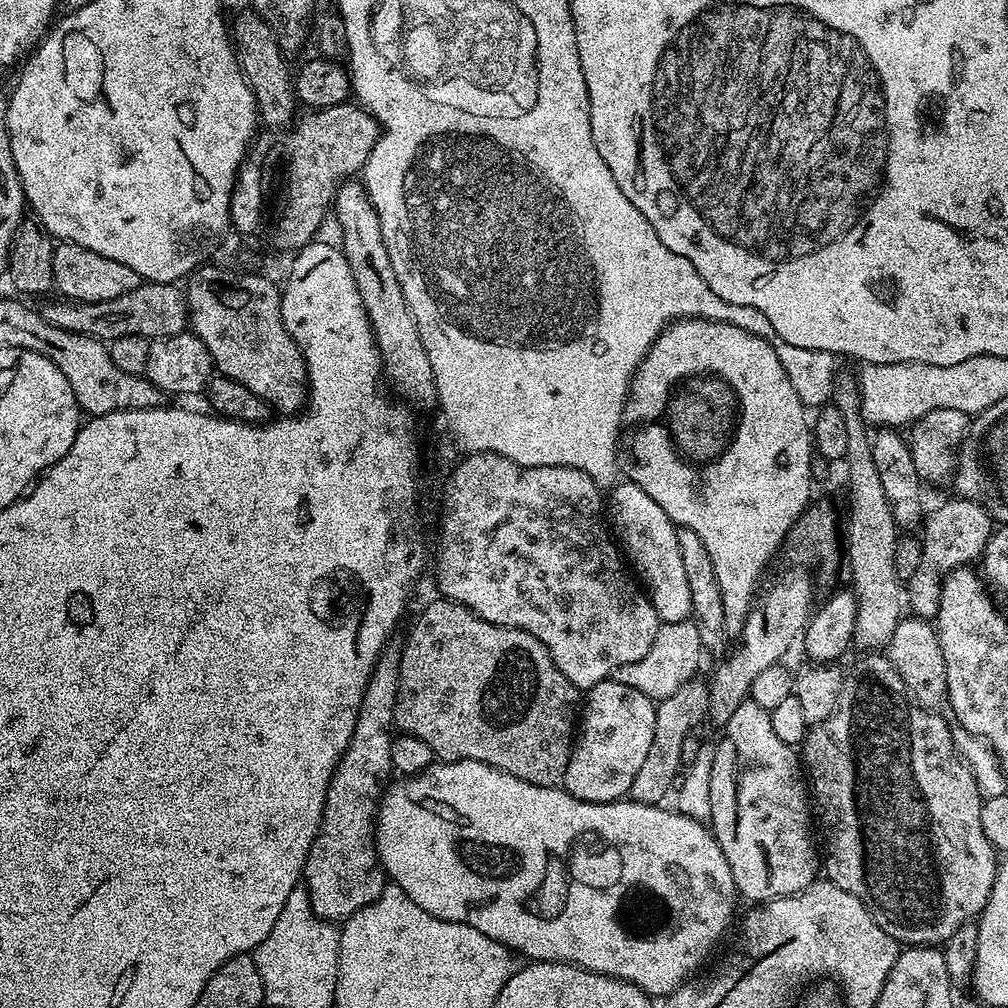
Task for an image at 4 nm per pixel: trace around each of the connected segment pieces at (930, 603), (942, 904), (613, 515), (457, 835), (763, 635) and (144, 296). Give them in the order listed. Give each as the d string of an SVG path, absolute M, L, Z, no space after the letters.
M944 500L925 515L922 521L922 562L918 562L918 570L914 570L906 582L906 608L915 619L935 621L942 578L952 569L971 565L972 560L983 557L993 531L992 516L973 500Z
M864 654L861 660L847 669L842 694L838 698L838 706L824 724L815 725L804 737L802 745L802 760L806 765L806 776L810 781L810 796L814 801L814 812L818 817L818 828L824 831L824 852L822 848L822 872L832 883L842 886L858 902L865 904L878 926L886 930L888 936L893 936L904 946L940 946L949 940L963 924L975 921L984 911L986 902L992 893L996 881L998 865L996 865L997 849L982 834L982 814L980 806L982 797L976 780L972 777L968 765L964 763L952 742L952 735L948 729L949 721L943 720L936 710L920 707L913 702L900 676L896 673L892 663L884 654Z
M620 482L607 493L606 520L631 571L650 593L661 621L665 625L680 624L683 620L685 623L692 614L690 586L686 583L686 569L682 567L682 553L678 551L677 525L673 524L666 510L662 510L662 506L658 506L658 502L637 484Z
M477 760L436 762L433 763L431 768L417 775L401 779L401 781L401 784L395 784L395 782L389 783L386 791L378 801L378 811L376 814L376 854L380 862L380 867L384 869L385 877L391 883L398 885L402 890L406 890L406 894L410 894L410 898L414 898L414 902L418 902L418 906L422 906L422 910L426 910L426 914L434 914L434 918L442 918L450 922L474 926L478 930L482 930L482 934L486 934L486 938L494 938L499 944L504 944L506 947L512 949L513 953L520 955L521 952L522 955L528 956L524 958L527 958L529 961L539 962L542 960L551 960L561 964L576 964L579 968L585 968L591 972L601 972L604 976L614 976L618 980L626 980L638 986L653 998L659 998L659 996L661 998L667 998L685 980L697 975L699 968L696 967L711 954L712 947L723 938L724 931L732 924L732 915L736 912L738 893L736 883L734 882L734 874L730 870L730 862L726 862L726 854L722 854L716 837L712 835L711 827L705 826L699 820L691 820L689 816L683 816L681 812L677 812L671 807L657 806L655 804L639 804L637 800L631 798L611 800L609 804L591 804L585 800L574 798L570 793L565 792L563 787L547 788L546 786L534 786L522 778L514 778L510 774L498 771L494 766L483 764Z
M798 572L786 573L759 604L760 601L749 611L746 626L738 637L740 653L730 657L725 664L718 665L712 676L712 684L707 685L707 719L713 720L717 726L730 722L730 714L734 714L734 710L738 710L738 706L749 695L751 684L758 674L762 674L762 670L781 663L780 652L788 652L803 641L804 630L814 611L812 588L807 578Z
M142 282L130 294L122 294L122 298L114 298L110 302L98 302L97 304L81 304L79 302L60 302L64 304L43 305L44 317L54 326L62 326L66 330L81 332L87 336L94 336L97 340L111 342L122 336L147 336L159 338L161 336L173 336L185 331L189 327L188 298L183 287L176 284L154 284Z

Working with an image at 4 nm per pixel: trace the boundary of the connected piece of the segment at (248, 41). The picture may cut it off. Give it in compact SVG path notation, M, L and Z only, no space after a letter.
M255 10L240 12L236 21L231 21L230 35L236 50L236 60L244 72L244 81L256 99L256 110L259 119L268 128L284 130L297 119L296 108L298 101L294 87L294 76L288 73L288 64L285 53L280 47L280 41L270 30L270 26L260 17Z

